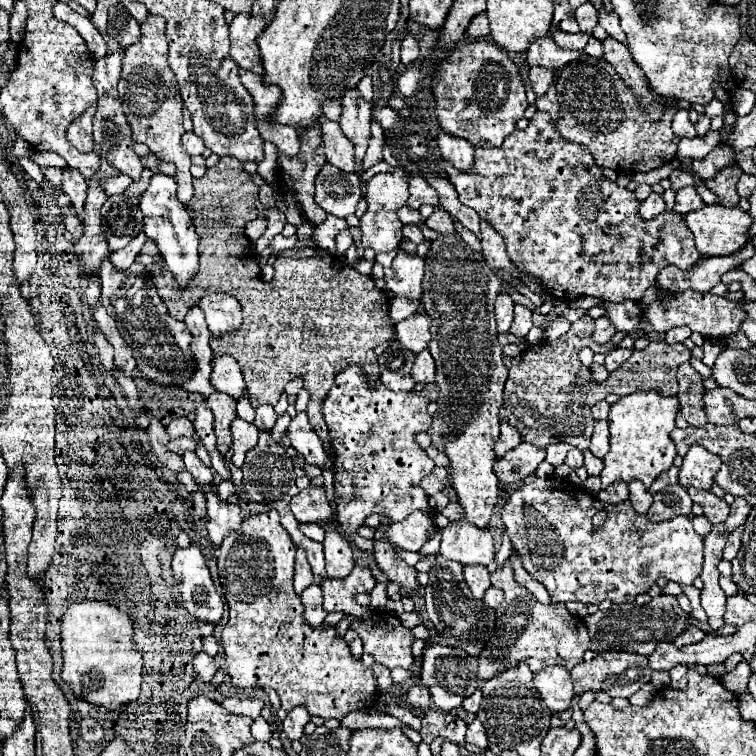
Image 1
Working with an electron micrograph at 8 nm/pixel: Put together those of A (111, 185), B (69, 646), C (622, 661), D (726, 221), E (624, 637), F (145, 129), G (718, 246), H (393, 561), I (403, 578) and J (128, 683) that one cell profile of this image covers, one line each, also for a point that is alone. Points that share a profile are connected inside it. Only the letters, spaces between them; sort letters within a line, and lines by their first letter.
A
B J
C
D G
E
F
H I

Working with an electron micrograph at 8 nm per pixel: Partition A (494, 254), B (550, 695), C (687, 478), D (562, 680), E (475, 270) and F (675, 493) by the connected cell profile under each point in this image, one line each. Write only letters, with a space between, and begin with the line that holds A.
A
B D
C
E
F

